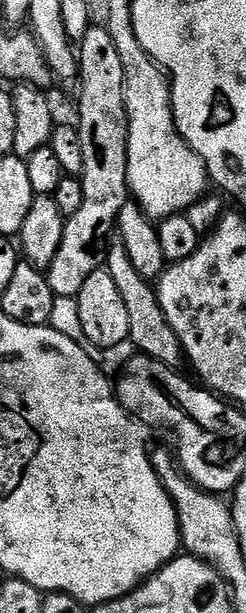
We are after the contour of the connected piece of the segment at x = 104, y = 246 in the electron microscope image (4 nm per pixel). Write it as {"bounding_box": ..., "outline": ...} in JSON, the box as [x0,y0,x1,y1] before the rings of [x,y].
{"bounding_box":[47,26,131,297],"outline":[[[90,26],[79,40],[76,53],[81,92],[77,95],[75,126],[79,142],[83,144],[83,169],[79,176],[83,185],[83,205],[79,205],[79,210],[66,218],[59,253],[55,253],[55,261],[51,261],[47,268],[54,295],[63,297],[76,297],[87,277],[102,270],[105,256],[109,254],[119,209],[123,209],[123,205],[131,199],[127,181],[129,118],[125,108],[123,61],[119,61],[119,49],[115,49],[108,26]]]}

